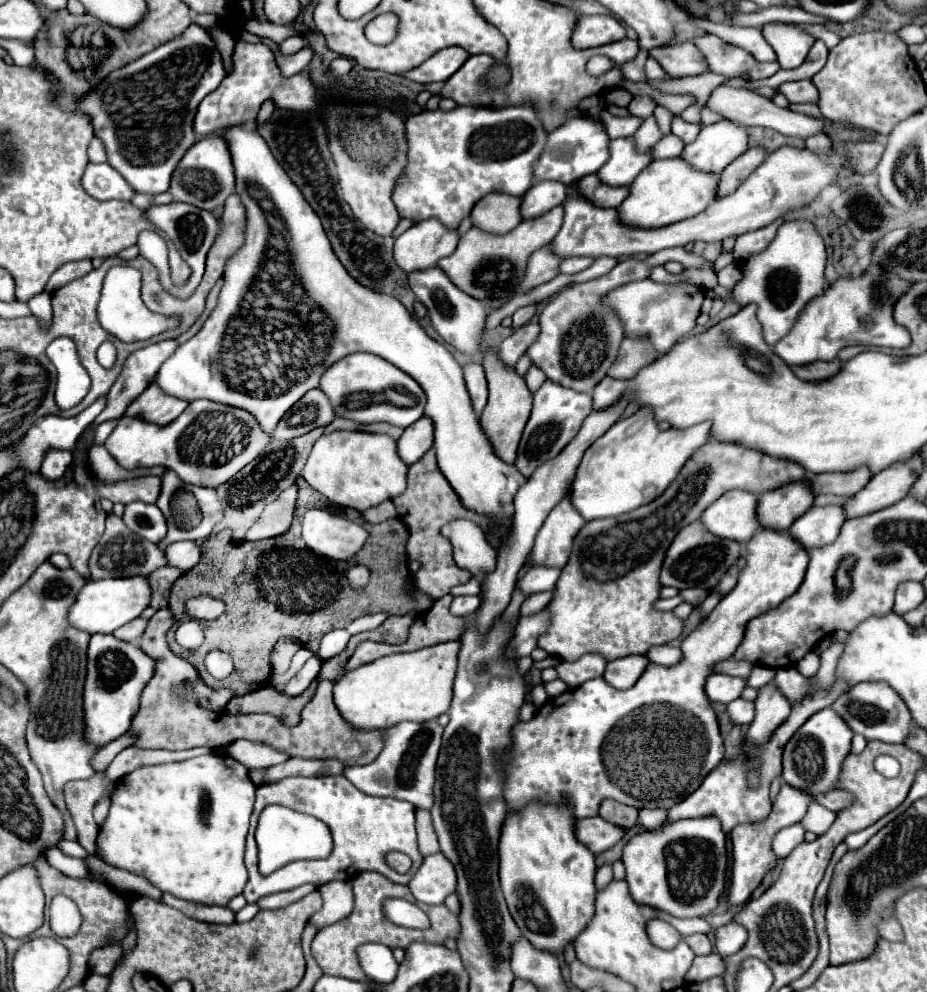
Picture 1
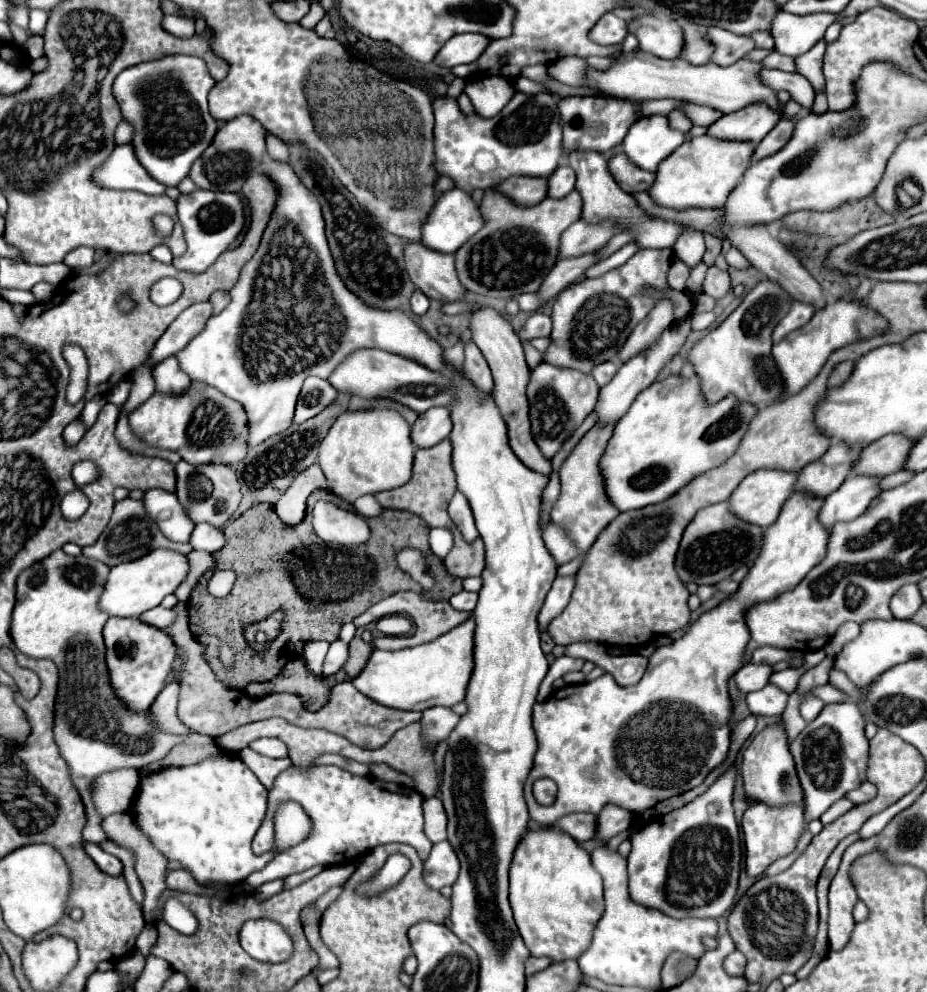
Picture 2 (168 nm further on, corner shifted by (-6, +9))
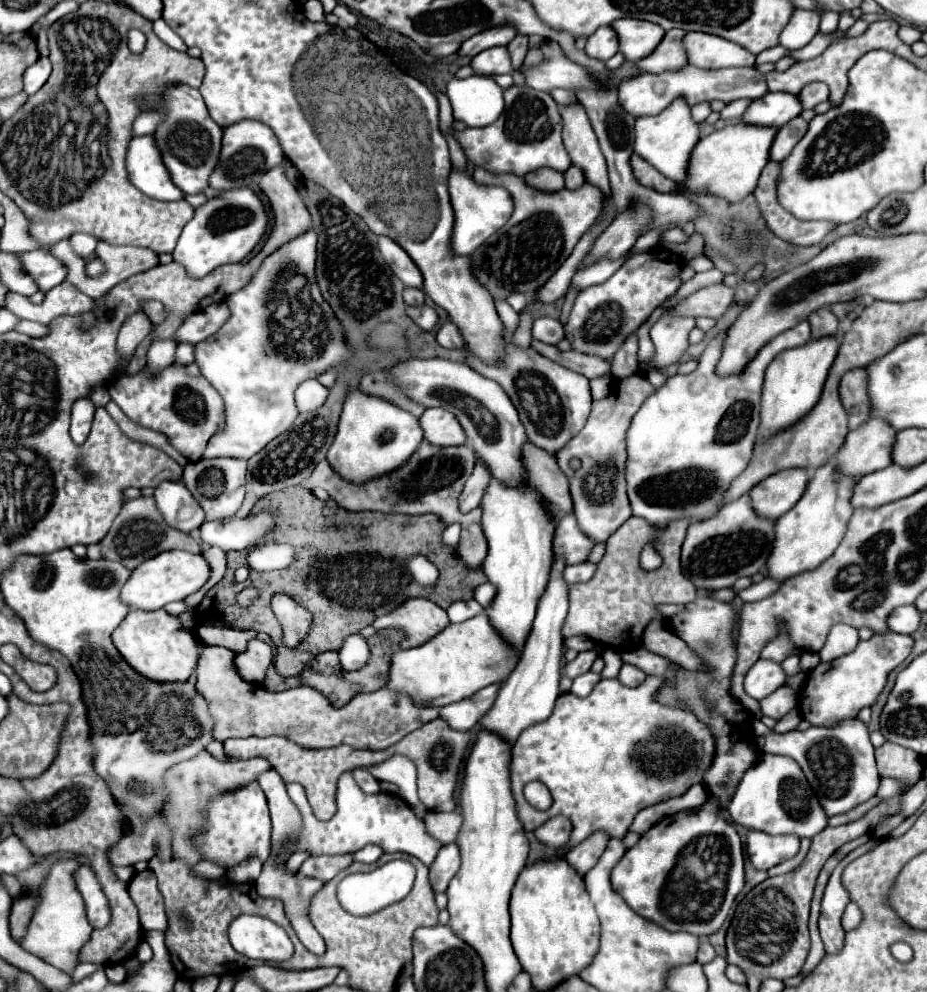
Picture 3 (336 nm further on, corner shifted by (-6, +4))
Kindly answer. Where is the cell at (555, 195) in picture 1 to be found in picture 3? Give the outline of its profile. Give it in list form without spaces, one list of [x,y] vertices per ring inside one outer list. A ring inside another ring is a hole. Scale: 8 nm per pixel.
[[[571,165],[571,167],[565,171],[565,177],[567,177],[567,181],[565,181],[565,187],[567,187],[567,189],[579,189],[579,185],[585,183],[583,171],[581,171],[579,167],[575,167],[575,165]]]

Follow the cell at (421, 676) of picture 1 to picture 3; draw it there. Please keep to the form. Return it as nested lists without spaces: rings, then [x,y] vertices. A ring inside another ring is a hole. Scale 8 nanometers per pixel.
[[[481,613],[465,623],[447,625],[439,635],[415,649],[395,653],[391,659],[387,687],[395,689],[397,693],[407,693],[417,705],[435,703],[435,707],[445,707],[471,697],[487,685],[503,683],[517,667],[519,659],[521,653],[507,645],[507,641],[503,641],[503,637],[491,625],[489,617]]]

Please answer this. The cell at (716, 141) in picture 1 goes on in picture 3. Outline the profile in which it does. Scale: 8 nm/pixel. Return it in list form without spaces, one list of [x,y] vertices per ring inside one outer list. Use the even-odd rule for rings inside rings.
[[[767,93],[749,105],[743,115],[743,121],[751,121],[755,125],[775,125],[779,129],[793,117],[799,117],[801,111],[803,107],[797,95]]]

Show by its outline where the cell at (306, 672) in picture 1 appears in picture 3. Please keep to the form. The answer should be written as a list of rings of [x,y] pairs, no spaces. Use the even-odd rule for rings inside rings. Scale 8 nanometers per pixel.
[[[363,635],[347,637],[347,641],[343,643],[343,649],[339,651],[341,665],[347,671],[361,669],[363,665],[367,665],[369,657],[371,657],[371,649],[369,649],[369,643],[367,643],[367,639]]]

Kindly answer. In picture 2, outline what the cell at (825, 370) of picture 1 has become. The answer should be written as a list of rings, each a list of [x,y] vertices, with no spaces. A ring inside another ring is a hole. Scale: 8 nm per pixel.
[[[845,360],[841,364],[837,364],[829,376],[829,386],[835,386],[835,384],[843,384],[843,380],[847,380],[847,376],[853,372],[853,362],[851,360]]]

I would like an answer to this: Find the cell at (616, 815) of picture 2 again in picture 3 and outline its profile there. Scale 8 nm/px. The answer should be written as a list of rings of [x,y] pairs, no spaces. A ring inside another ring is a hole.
[[[593,833],[589,839],[585,839],[583,843],[579,843],[577,847],[573,847],[567,855],[565,861],[579,873],[585,875],[589,869],[595,867],[595,863],[599,861],[603,849],[607,847],[609,835],[607,833]]]

